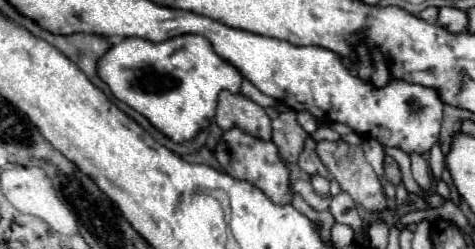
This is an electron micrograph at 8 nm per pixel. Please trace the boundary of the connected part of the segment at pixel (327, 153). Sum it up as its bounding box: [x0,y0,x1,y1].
[317,140,387,212]

